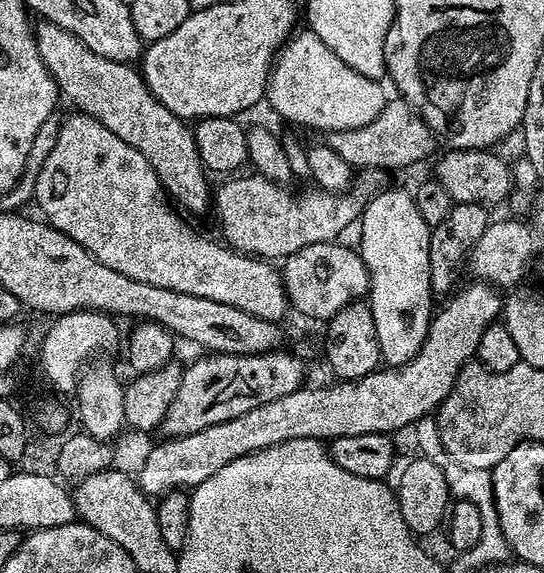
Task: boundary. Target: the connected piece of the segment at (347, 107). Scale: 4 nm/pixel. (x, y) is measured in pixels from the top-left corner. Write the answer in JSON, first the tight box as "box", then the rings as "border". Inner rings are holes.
{"box":[267,31,387,133],"border":[[[311,31],[298,32],[290,36],[285,42],[280,53],[277,54],[272,70],[269,74],[269,88],[267,90],[267,105],[274,109],[281,117],[286,117],[289,121],[294,121],[297,125],[310,125],[313,129],[325,129],[329,133],[343,131],[344,129],[354,129],[355,127],[364,127],[383,111],[387,94],[381,86],[380,80],[372,81],[359,71],[347,67],[331,47],[327,47]]]}

